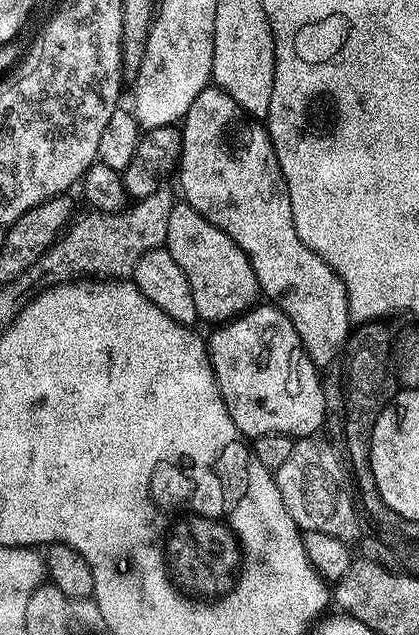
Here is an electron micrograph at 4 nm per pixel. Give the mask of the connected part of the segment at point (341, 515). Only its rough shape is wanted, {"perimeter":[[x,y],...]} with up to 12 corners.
{"perimeter":[[301,438],[275,470],[298,528],[353,542],[351,476],[328,439]]}

